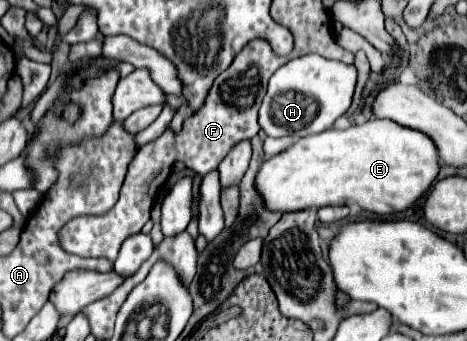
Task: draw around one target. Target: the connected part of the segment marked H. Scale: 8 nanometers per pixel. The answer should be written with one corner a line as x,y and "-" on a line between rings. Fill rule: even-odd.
306,54
300,58
290,60
282,68
278,68
270,82
264,102
258,112
260,128
266,136
280,138
280,136
308,136
328,130
336,118
340,118
352,104
352,94
356,86
356,68
326,60
318,54

